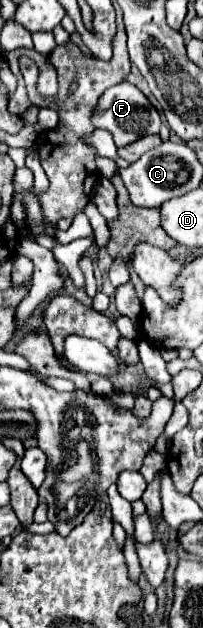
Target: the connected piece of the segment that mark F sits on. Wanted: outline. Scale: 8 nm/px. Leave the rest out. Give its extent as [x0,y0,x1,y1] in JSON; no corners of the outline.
[92,81,162,147]

